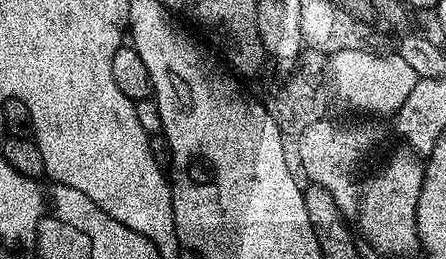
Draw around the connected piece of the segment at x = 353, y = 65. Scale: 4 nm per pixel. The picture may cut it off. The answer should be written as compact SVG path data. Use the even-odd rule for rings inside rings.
M369 49L359 51L338 51L330 59L330 79L334 84L335 94L340 94L344 103L349 103L356 111L365 111L368 115L395 116L416 84L416 70L398 53L377 53Z

